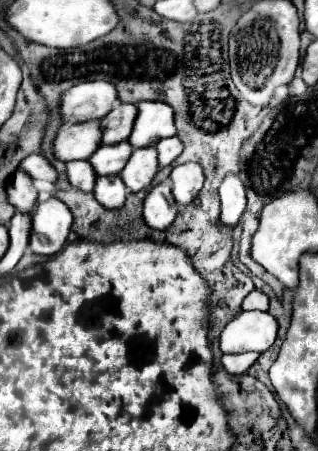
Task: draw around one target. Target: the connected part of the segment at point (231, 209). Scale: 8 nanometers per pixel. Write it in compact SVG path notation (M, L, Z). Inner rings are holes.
M229 174L219 186L221 196L221 216L219 222L225 226L237 226L241 220L241 214L245 210L245 186L239 180L239 176Z

